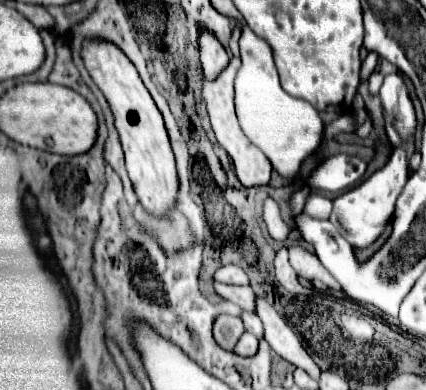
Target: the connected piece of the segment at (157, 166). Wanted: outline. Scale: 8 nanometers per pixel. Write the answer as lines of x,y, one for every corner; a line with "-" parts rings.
86,38
82,42
82,60
92,76
94,84
100,88
114,116
114,126
118,130
122,150
126,156
128,176
134,184
138,202
150,214
164,214
174,208
178,194
178,176
174,166
174,154
168,142
168,134
162,122
162,114
156,108
150,92
142,84
136,66
130,58
110,40

